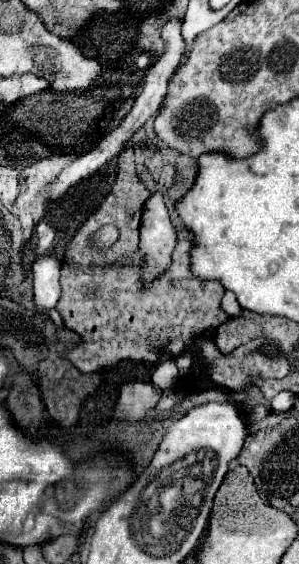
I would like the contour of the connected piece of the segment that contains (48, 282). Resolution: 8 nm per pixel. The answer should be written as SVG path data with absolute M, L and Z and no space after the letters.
M43 255L37 257L33 263L33 287L35 287L35 303L37 311L47 315L47 307L55 307L57 299L61 295L61 285L59 285L59 271L61 263L55 257Z

